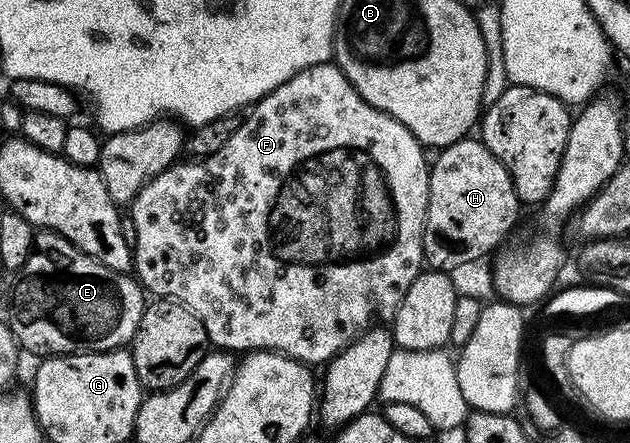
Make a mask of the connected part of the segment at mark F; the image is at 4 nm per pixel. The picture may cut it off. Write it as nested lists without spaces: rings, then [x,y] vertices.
[[[324,63],[303,69],[285,83],[281,83],[281,87],[277,87],[272,93],[266,93],[260,101],[256,101],[254,105],[250,106],[247,115],[247,118],[244,116],[240,120],[237,131],[233,131],[229,143],[225,143],[225,147],[221,147],[221,151],[213,151],[213,155],[202,159],[180,160],[178,163],[170,165],[165,171],[161,171],[161,175],[157,175],[149,183],[145,183],[145,187],[141,187],[141,191],[129,206],[129,215],[137,229],[137,243],[133,248],[133,273],[148,294],[153,293],[151,295],[156,298],[171,298],[172,301],[179,302],[189,312],[192,312],[204,324],[207,340],[216,350],[236,351],[235,349],[243,349],[242,351],[258,351],[269,349],[276,353],[284,353],[284,355],[292,357],[295,361],[302,361],[308,367],[316,367],[315,365],[319,364],[319,366],[322,366],[324,363],[332,361],[345,346],[350,345],[352,341],[356,341],[359,336],[367,332],[376,323],[394,322],[395,312],[399,309],[401,299],[405,299],[405,291],[409,291],[413,279],[417,279],[420,273],[424,272],[423,232],[427,226],[427,204],[429,203],[429,175],[431,174],[429,157],[423,154],[426,153],[424,146],[419,144],[415,136],[400,121],[393,119],[385,111],[374,109],[372,105],[365,103],[365,99],[361,99],[361,95],[353,87],[353,83],[349,83],[347,76],[334,63]]]

